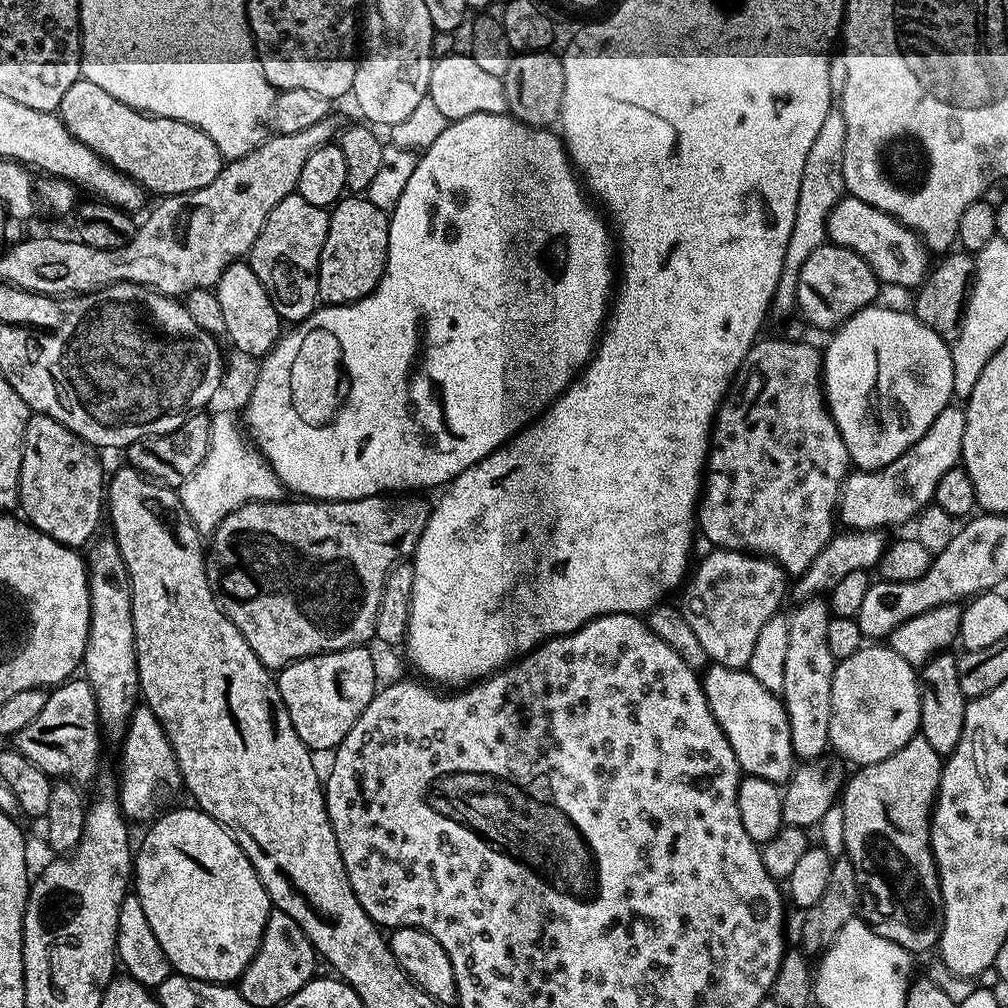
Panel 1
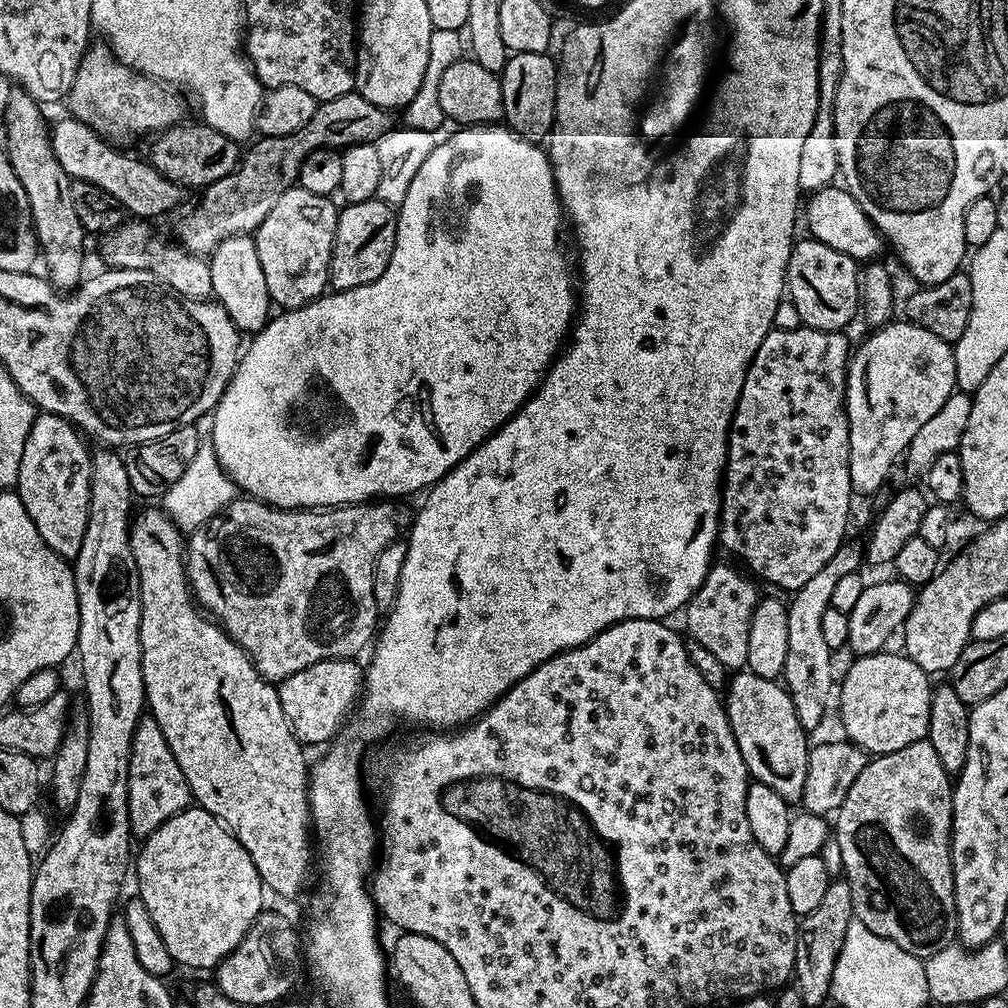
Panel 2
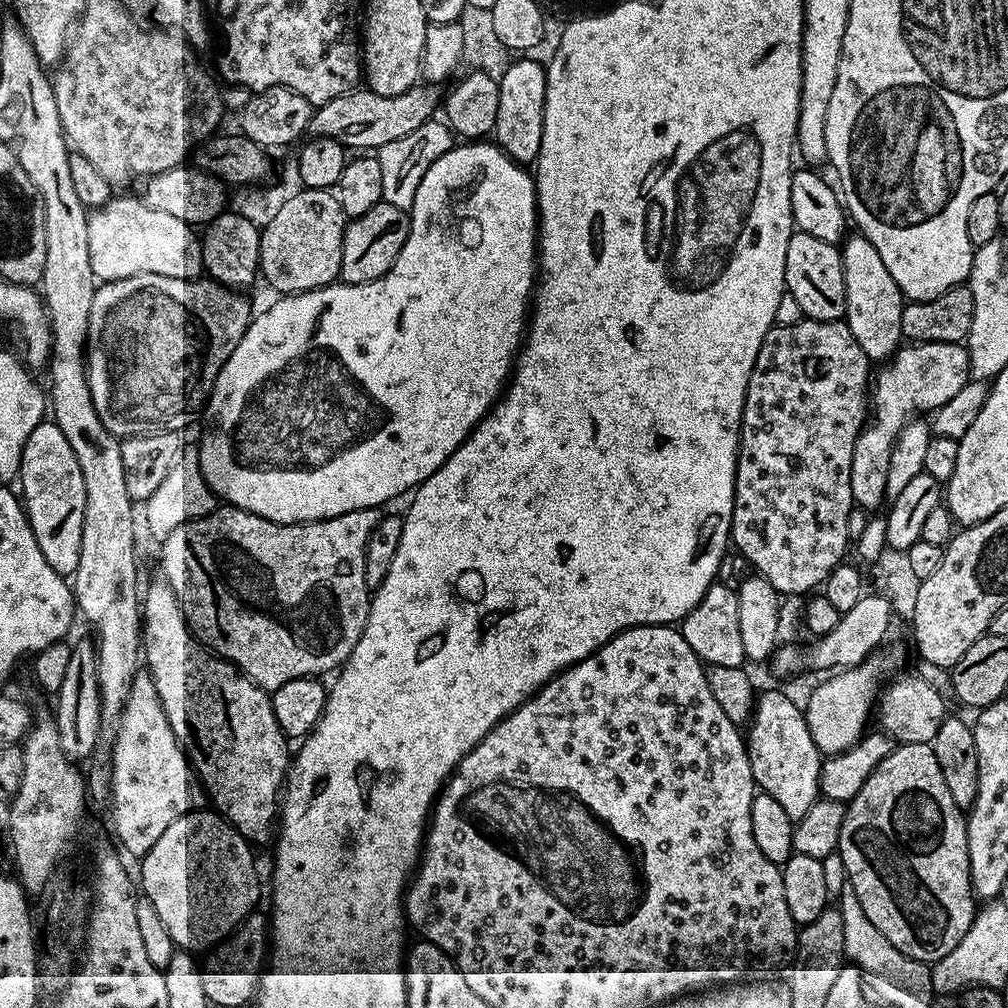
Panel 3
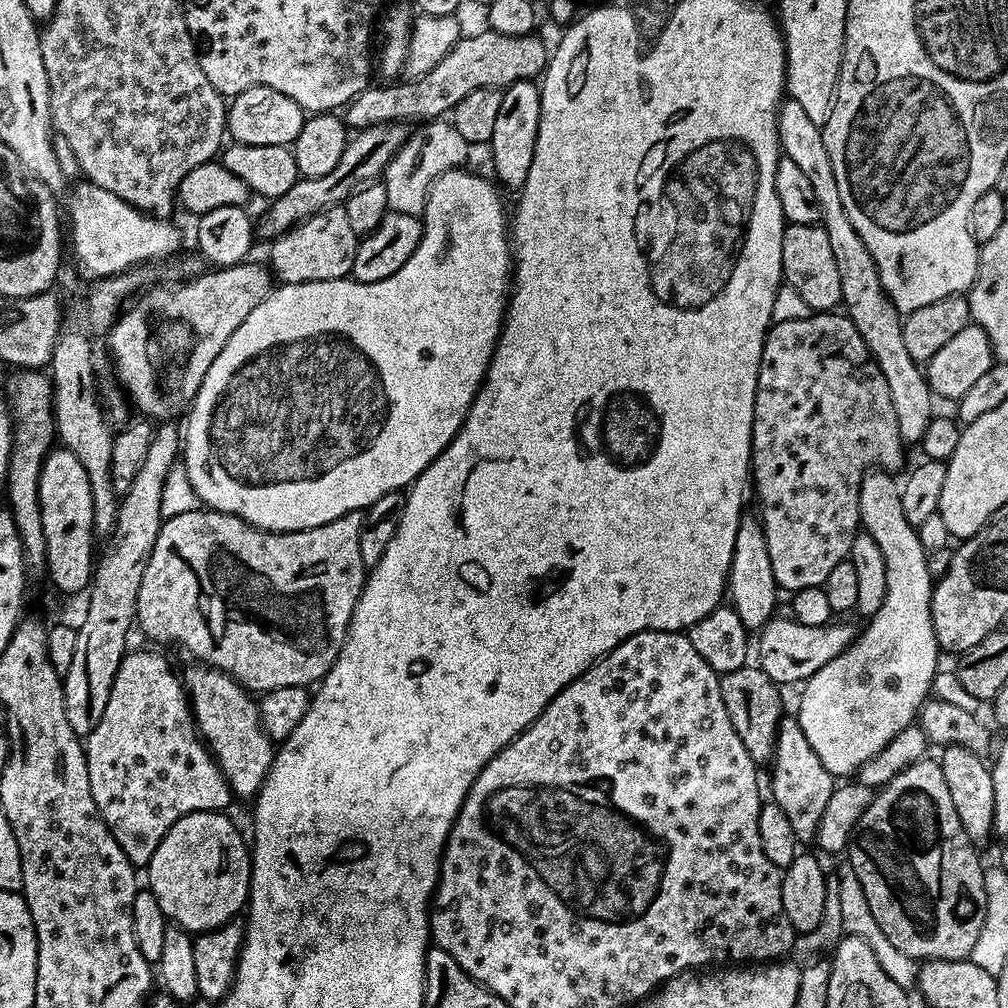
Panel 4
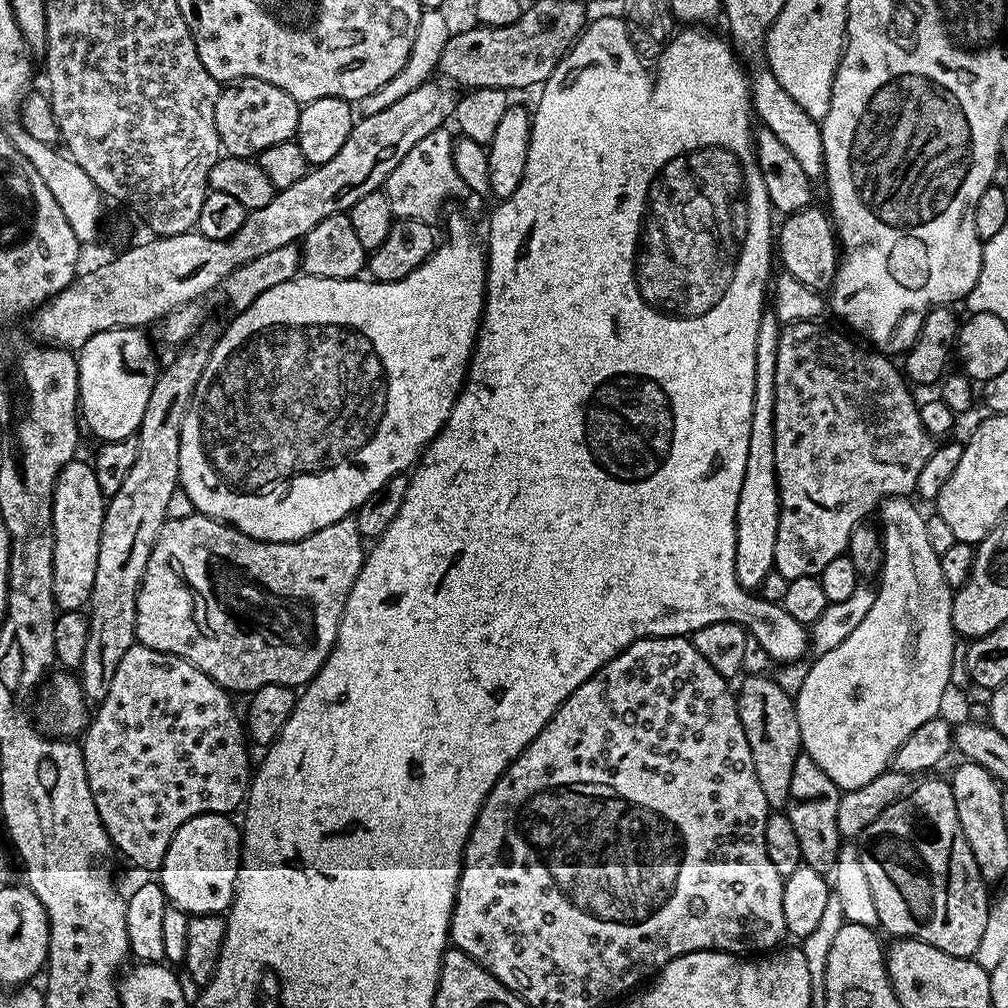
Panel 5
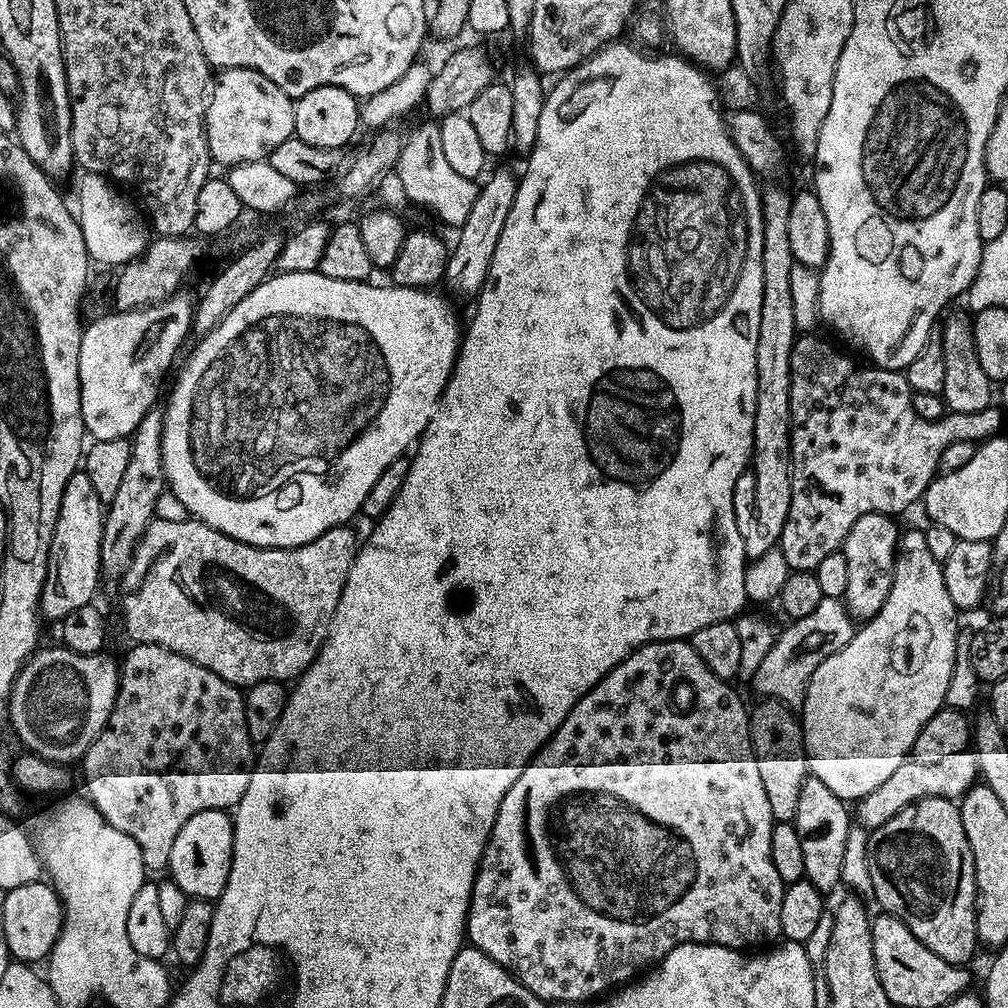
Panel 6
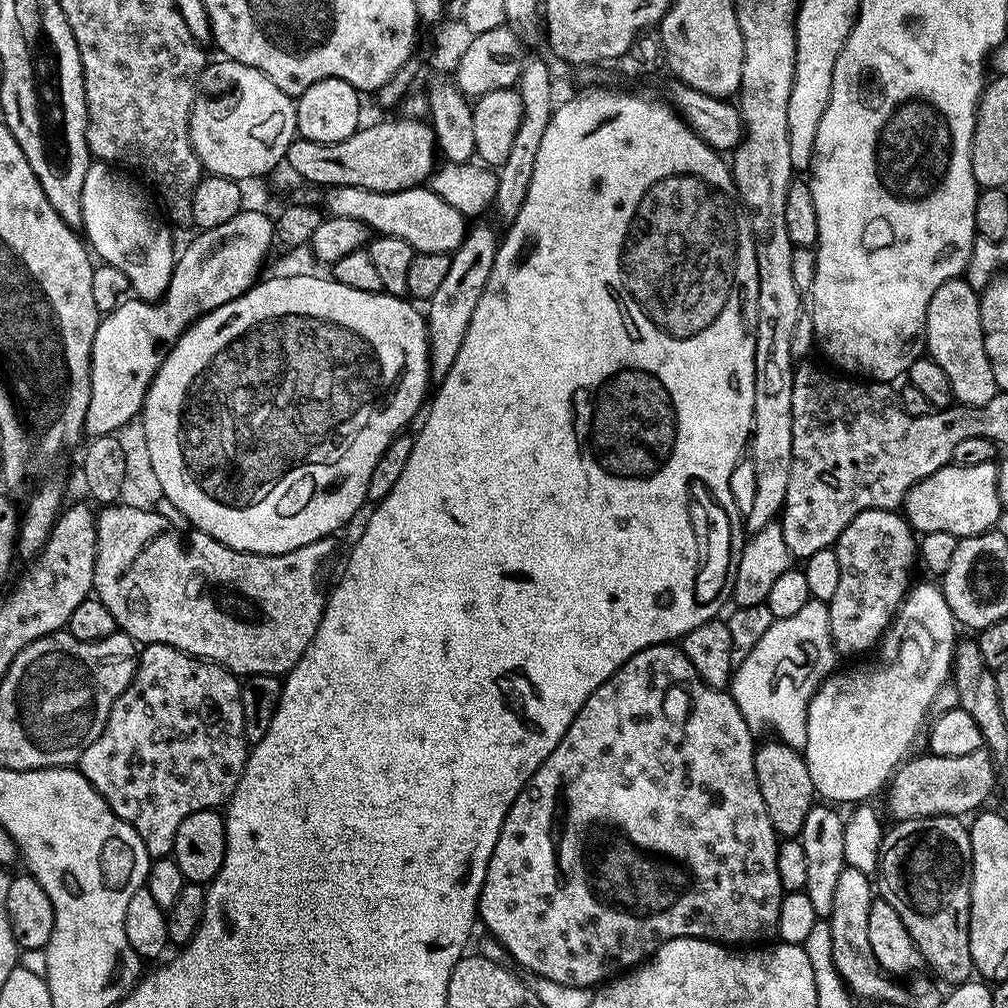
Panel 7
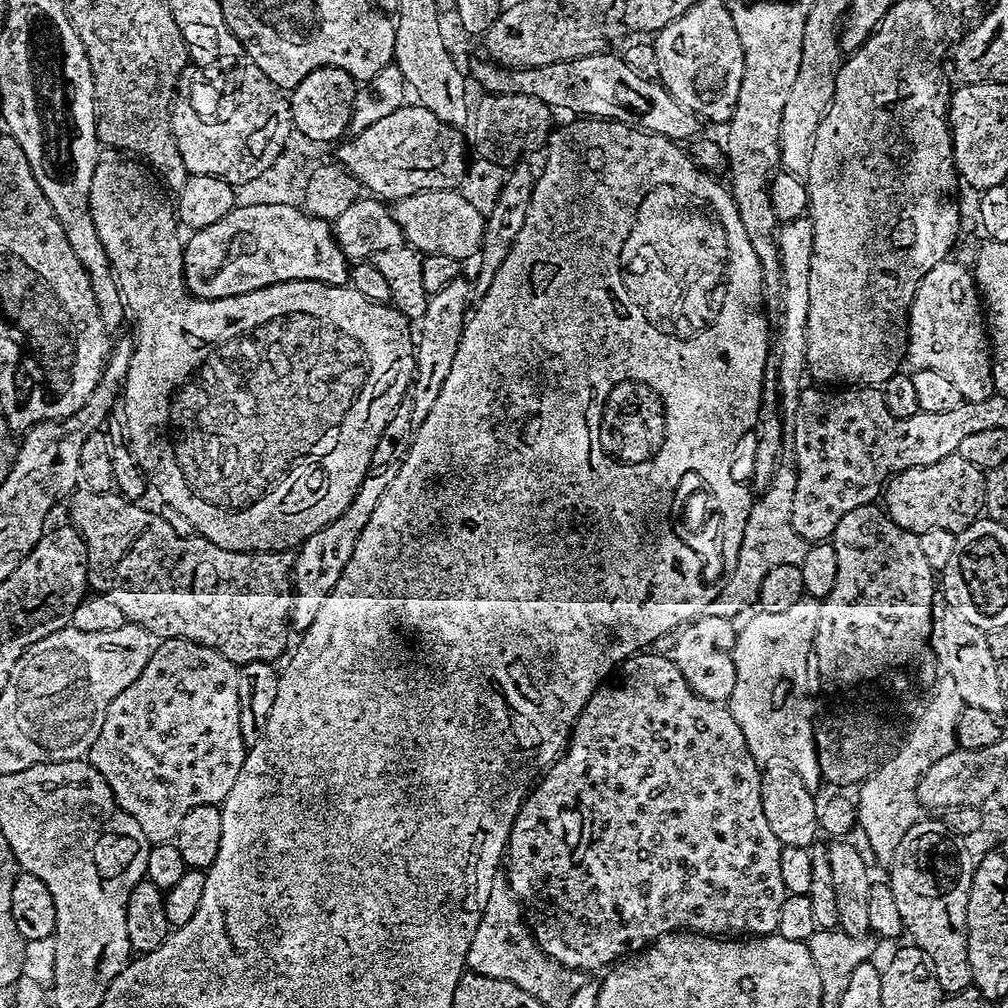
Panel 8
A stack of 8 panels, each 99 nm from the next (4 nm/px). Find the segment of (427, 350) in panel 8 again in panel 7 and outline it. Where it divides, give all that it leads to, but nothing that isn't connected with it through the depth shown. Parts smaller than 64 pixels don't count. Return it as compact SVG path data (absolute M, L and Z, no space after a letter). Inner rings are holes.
M482 222L473 223L473 224L476 224L476 225L474 225L473 228L472 228L472 225L471 225L471 227L469 227L467 229L467 231L465 231L464 241L460 243L459 248L457 248L455 252L451 253L452 261L450 262L450 271L448 271L446 273L446 278L440 284L439 289L426 302L426 323L428 325L428 355L429 355L429 357L428 357L428 375L429 375L429 377L431 377L431 379L433 381L436 381L436 382L444 380L446 378L446 374L450 374L450 366L454 366L454 358L458 358L458 350L462 350L462 341L466 339L466 330L470 330L470 318L474 318L474 309L477 308L477 306L478 306L478 298L482 298L482 290L486 290L486 282L490 278L490 270L494 270L494 258L496 257L496 250L497 250L497 247L498 247L498 232L497 232L497 236L496 236L495 230L492 229L490 225L488 225L488 224L478 224L478 223L482 223Z

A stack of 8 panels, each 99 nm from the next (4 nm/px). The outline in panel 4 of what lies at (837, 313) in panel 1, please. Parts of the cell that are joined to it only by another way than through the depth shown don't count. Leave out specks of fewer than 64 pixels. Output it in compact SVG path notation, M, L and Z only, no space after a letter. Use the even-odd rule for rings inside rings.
M788 224L782 238L783 283L794 286L813 313L835 309L842 301L842 282L838 279L838 265L830 250L830 238L820 224Z

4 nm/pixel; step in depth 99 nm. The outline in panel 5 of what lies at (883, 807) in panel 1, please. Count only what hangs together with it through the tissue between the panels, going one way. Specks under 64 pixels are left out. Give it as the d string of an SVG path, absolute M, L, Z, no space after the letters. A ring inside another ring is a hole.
M924 778L916 782L921 782L921 784L913 783L900 799L895 800L890 806L886 806L886 810L882 810L882 814L878 814L878 818L874 818L874 822L870 822L870 826L866 830L862 830L862 834L858 837L862 871L870 881L870 891L874 894L874 907L878 909L878 925L881 929L885 928L889 932L889 937L921 940L930 946L938 946L938 950L946 950L946 954L972 958L975 957L979 943L982 940L982 934L986 931L986 922L990 909L989 885L978 870L978 862L974 862L974 854L970 854L966 834L962 834L962 822L958 822L958 810L954 802L951 783L947 779L928 779L932 778Z

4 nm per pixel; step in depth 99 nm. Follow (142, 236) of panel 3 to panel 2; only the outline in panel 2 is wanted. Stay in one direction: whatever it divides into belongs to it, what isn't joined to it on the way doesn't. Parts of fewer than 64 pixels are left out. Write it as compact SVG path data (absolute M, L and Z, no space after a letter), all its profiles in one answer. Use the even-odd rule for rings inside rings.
M132 218L127 222L115 228L113 232L107 233L100 244L100 256L105 260L108 268L129 268L130 270L149 271L156 275L160 283L167 286L171 291L190 298L191 300L207 300L212 296L212 287L210 286L210 266L208 260L202 256L196 256L192 252L186 251L179 243L171 239L163 240L154 229L151 223L145 222L140 218Z

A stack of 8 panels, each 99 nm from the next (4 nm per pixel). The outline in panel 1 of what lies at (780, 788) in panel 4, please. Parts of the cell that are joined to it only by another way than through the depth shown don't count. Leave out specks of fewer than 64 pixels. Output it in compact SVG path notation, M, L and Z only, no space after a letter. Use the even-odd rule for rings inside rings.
M713 663L703 673L702 683L710 710L722 734L726 734L726 742L730 742L734 758L738 758L741 773L744 776L766 778L781 786L787 784L788 779L792 777L792 771L798 767L798 757L790 738L790 722L784 709L783 699L777 693L766 690L766 686L762 686L762 682L758 682L758 678L754 678L747 670L727 668L718 663Z

